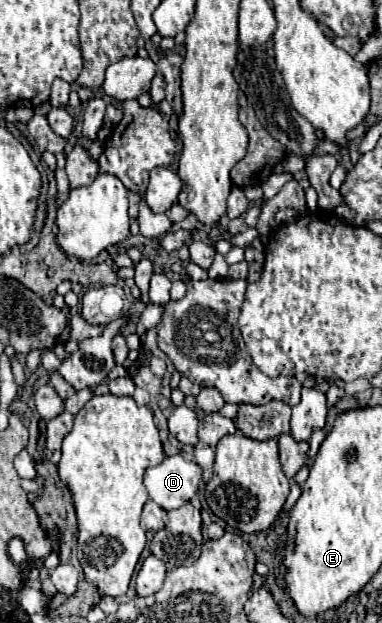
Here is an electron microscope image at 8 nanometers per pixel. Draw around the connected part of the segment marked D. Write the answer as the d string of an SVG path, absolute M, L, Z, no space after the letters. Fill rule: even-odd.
M181 454L169 456L159 466L147 468L145 472L149 498L167 512L189 502L199 490L199 480L201 466L185 460Z

